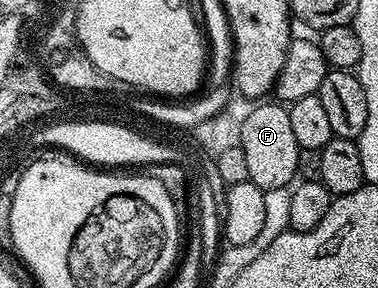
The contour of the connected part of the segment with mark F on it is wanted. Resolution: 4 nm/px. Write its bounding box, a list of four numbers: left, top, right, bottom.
[239,101,300,192]

